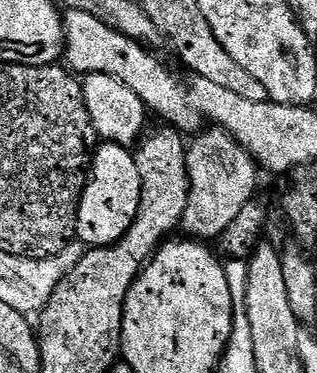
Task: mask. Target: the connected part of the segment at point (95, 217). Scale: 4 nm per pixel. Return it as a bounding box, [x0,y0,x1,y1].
[77,144,140,247]

